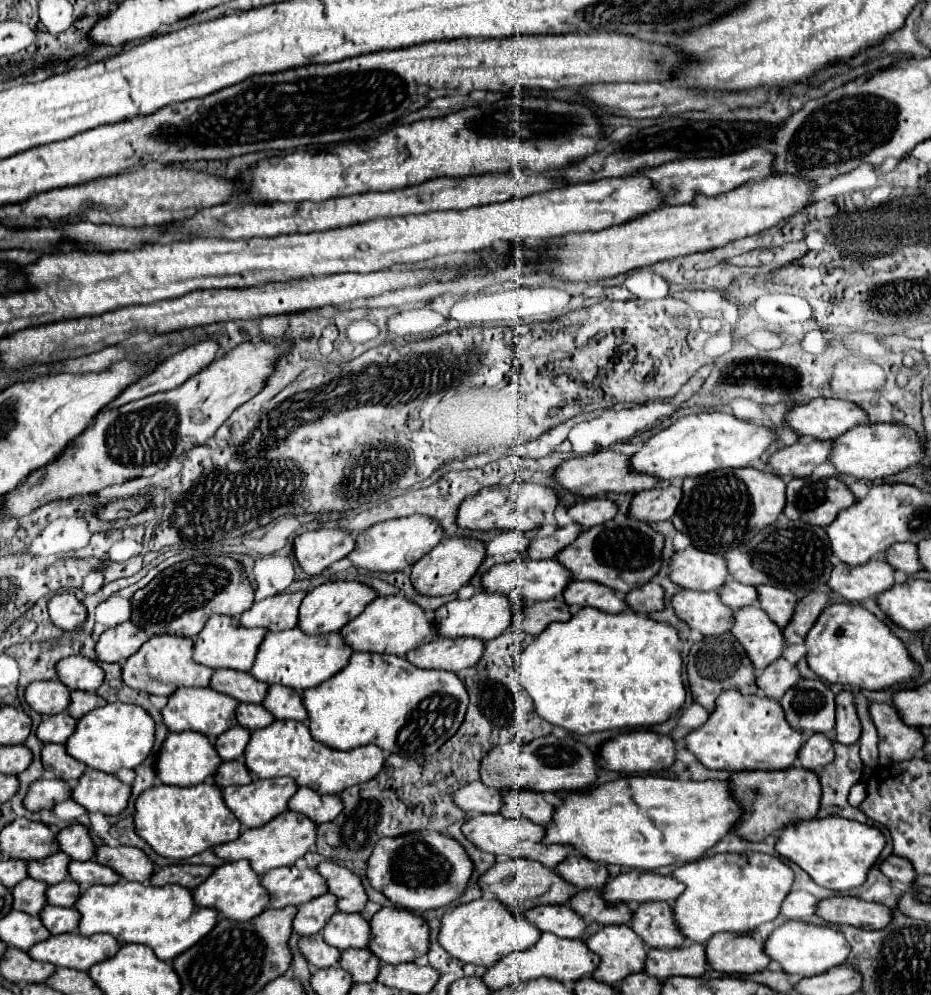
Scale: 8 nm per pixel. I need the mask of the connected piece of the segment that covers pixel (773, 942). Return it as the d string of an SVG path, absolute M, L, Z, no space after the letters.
M800 920L784 922L780 928L776 928L768 940L766 940L766 954L780 962L782 970L788 974L800 974L804 978L822 974L830 970L832 966L840 966L848 958L848 942L844 940L844 934L836 930L834 926L818 926L818 924L806 924Z

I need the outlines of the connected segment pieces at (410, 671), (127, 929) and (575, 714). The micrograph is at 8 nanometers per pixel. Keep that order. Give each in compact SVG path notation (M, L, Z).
M354 652L350 664L344 670L340 670L320 686L304 690L302 700L310 714L310 732L314 740L324 742L330 748L352 750L364 744L376 744L386 754L422 758L434 754L446 740L456 734L468 708L468 690L452 672L422 670L410 664L406 658L398 658L392 654Z
M122 880L112 886L92 886L82 892L76 908L82 914L78 926L80 934L92 936L106 932L112 934L118 942L144 944L150 946L164 962L172 962L176 956L180 956L180 952L192 948L196 940L202 940L218 924L216 912L212 912L212 908L196 908L192 892L180 884L156 888Z
M582 608L568 622L550 624L520 652L520 684L530 694L536 712L544 720L574 734L662 724L676 716L686 700L678 642L680 638L674 626L656 622L650 616L642 616L632 610L608 614L596 608Z

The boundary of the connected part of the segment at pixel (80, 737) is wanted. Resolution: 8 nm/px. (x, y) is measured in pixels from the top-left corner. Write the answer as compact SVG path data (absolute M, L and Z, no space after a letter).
M106 704L78 720L76 732L66 742L66 750L94 770L116 774L120 768L136 768L148 758L154 748L154 732L152 716L138 704Z

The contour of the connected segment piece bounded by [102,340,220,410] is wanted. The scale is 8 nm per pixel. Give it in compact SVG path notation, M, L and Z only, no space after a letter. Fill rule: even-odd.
M206 340L206 342L198 342L194 346L188 346L180 354L158 364L158 368L154 368L152 372L142 376L138 382L130 384L118 398L114 398L102 410L112 410L126 402L134 402L134 400L180 386L190 376L194 376L196 372L206 368L216 358L218 350L220 350L220 346L214 340Z

